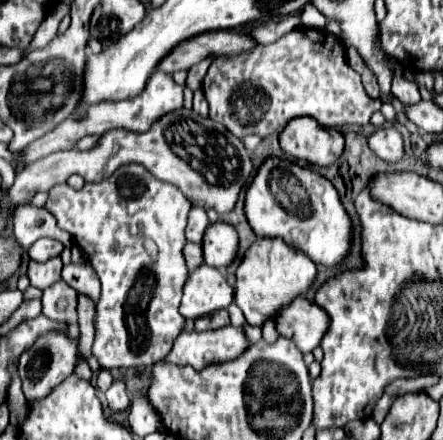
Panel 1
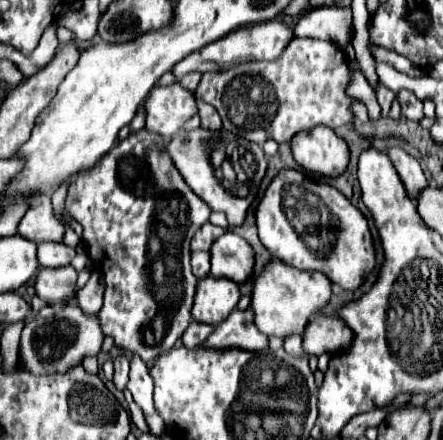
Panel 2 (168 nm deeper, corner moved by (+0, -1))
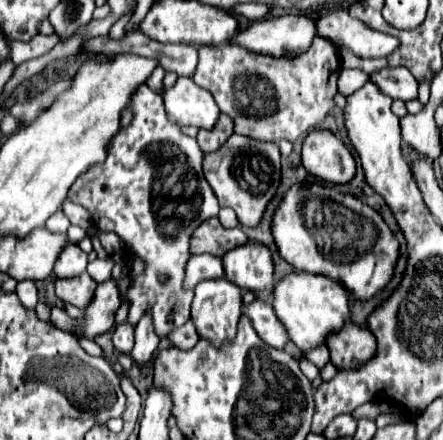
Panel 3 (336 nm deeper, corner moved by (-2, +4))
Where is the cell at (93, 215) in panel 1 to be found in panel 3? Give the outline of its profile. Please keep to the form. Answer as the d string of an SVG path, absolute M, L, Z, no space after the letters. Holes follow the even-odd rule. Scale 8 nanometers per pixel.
M140 85L130 97L130 109L134 115L132 123L128 127L122 127L110 139L104 163L92 165L86 173L82 173L74 181L72 189L68 191L68 199L86 207L90 211L92 223L98 229L114 231L134 255L146 261L148 267L144 275L132 281L132 285L128 287L126 295L122 295L122 299L128 299L132 303L128 313L128 321L132 321L132 325L136 325L136 321L144 315L144 309L152 309L156 333L160 333L160 337L166 337L172 329L182 327L190 319L190 305L192 305L194 291L184 291L180 285L184 277L184 265L190 257L188 253L190 235L202 221L206 221L212 215L218 215L220 205L212 187L204 177L202 151L196 139L182 135L178 125L172 119L168 119L164 111L162 95L148 89L148 85ZM160 273L168 273L166 283L160 283L158 279Z

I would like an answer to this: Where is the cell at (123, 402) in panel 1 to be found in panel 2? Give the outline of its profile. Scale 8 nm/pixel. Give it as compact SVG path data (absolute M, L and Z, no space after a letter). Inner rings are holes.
M118 356L114 360L114 386L116 390L124 390L128 384L128 358L126 356Z

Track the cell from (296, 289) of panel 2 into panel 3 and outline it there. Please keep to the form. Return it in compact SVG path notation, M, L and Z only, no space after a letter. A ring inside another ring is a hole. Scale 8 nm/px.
M294 271L294 273L286 275L282 281L278 281L274 295L272 295L272 305L274 305L276 317L288 329L292 343L302 353L308 353L308 351L316 349L318 345L326 345L326 339L330 335L338 333L350 321L348 303L350 301L348 301L346 289L340 283L336 283L328 277L300 273L300 271Z

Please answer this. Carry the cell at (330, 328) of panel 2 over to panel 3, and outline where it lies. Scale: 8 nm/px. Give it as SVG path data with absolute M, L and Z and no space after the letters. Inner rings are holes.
M348 323L328 341L328 349L338 369L358 369L376 355L376 337L368 327Z

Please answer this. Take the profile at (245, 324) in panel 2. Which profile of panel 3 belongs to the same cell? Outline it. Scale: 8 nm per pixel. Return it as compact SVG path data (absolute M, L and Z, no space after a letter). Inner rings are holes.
M256 299L254 303L244 305L242 313L246 313L250 317L256 333L262 337L264 343L268 343L274 349L284 349L286 347L290 337L288 337L288 331L284 329L284 325L278 321L272 305Z

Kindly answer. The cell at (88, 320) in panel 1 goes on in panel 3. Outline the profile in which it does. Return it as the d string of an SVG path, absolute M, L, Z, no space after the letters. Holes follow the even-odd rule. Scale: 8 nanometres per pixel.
M96 259L96 261L92 261L92 263L88 265L88 275L90 275L92 279L96 279L98 283L102 283L102 281L106 281L106 279L112 277L112 265L114 265L112 259L106 259L106 261Z

